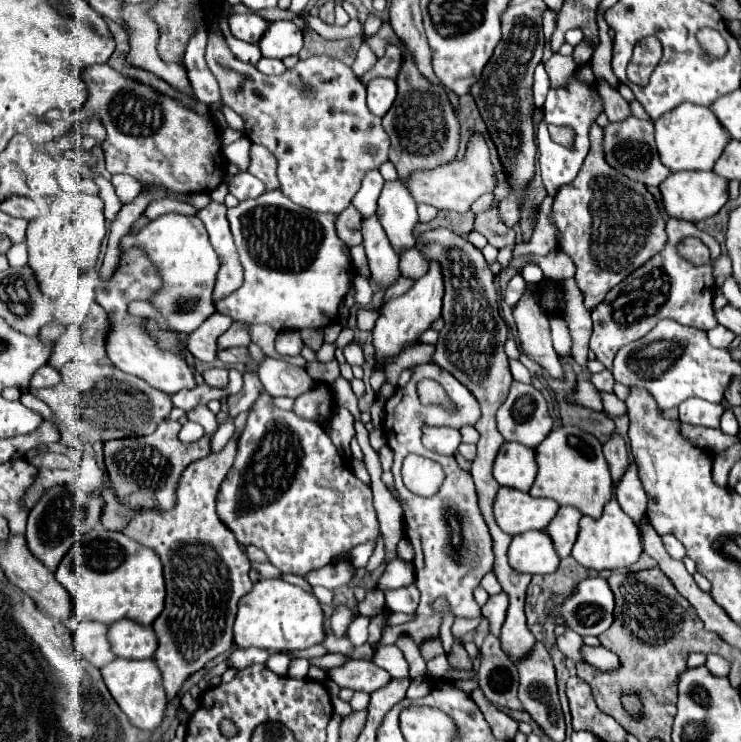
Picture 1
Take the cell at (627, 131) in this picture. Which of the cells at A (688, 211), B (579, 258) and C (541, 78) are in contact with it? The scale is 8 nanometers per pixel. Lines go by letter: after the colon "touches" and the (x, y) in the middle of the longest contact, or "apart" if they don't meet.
A: touches (664, 179)
B: touches (614, 167)
C: apart

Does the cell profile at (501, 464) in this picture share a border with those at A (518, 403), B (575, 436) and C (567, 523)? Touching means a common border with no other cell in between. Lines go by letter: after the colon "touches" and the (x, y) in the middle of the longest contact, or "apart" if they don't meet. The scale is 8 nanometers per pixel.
A: touches (520, 443)
B: touches (536, 470)
C: apart

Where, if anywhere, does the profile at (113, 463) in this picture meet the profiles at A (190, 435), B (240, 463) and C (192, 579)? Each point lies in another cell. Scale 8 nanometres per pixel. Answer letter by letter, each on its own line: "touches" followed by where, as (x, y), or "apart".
A: touches (188, 443)
B: apart
C: touches (176, 489)

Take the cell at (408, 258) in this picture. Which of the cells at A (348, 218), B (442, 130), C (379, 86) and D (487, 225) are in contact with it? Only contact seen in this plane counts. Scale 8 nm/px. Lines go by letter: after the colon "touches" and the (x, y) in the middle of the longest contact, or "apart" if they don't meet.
A: apart
B: apart
C: apart
D: apart

